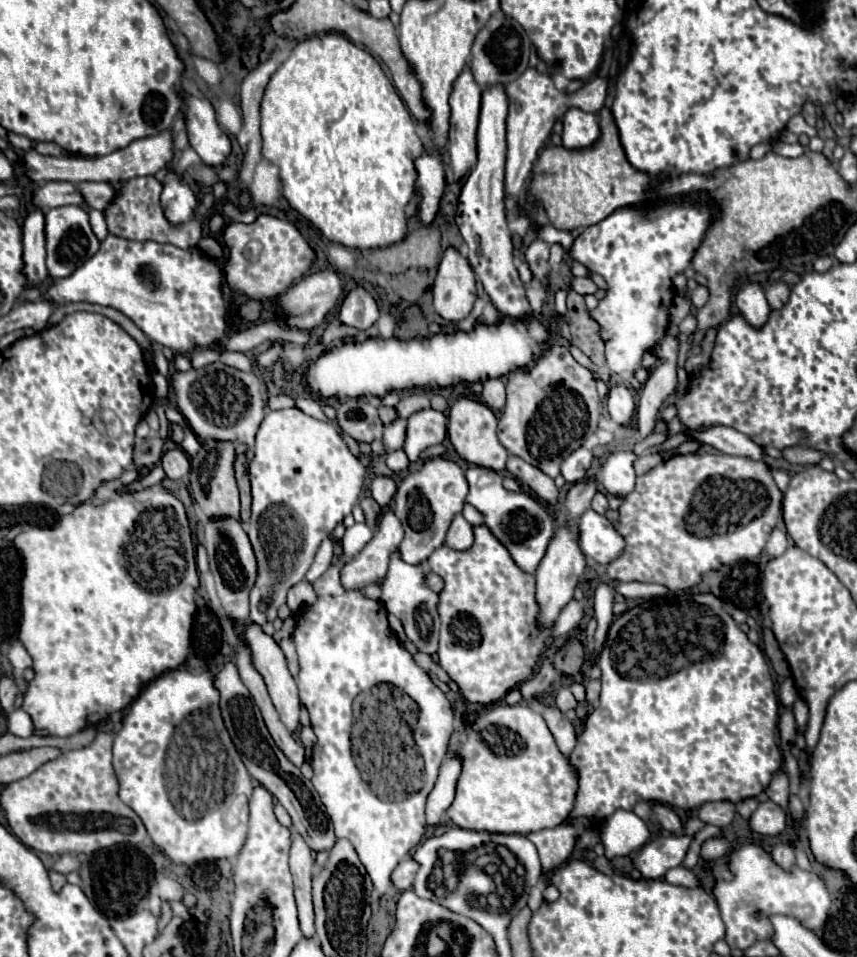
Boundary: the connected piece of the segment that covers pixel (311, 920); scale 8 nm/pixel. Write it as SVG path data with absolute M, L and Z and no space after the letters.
M295 829L293 831L293 845L291 845L291 873L295 881L295 899L299 909L299 925L303 935L315 935L315 913L311 901L311 877L313 877L313 855L303 837Z

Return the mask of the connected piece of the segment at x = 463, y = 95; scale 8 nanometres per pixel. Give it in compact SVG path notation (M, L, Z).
M469 65L457 77L451 93L451 129L449 129L449 159L451 159L451 181L457 183L461 177L475 167L477 157L477 125L479 125L479 109L481 109L481 89L471 77Z

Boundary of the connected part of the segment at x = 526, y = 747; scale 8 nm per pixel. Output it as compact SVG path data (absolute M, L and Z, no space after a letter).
M497 705L469 727L467 739L459 749L463 759L463 773L457 781L457 795L449 807L449 817L457 827L489 833L519 833L527 835L533 831L561 825L575 807L579 789L579 773L569 763L569 757L559 751L543 715L533 711L529 705Z

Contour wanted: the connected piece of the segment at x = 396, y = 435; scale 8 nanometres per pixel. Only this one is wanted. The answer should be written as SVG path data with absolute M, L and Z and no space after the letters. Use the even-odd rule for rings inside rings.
M395 419L391 425L385 425L383 429L383 447L385 447L385 455L397 451L403 447L405 441L405 419Z

